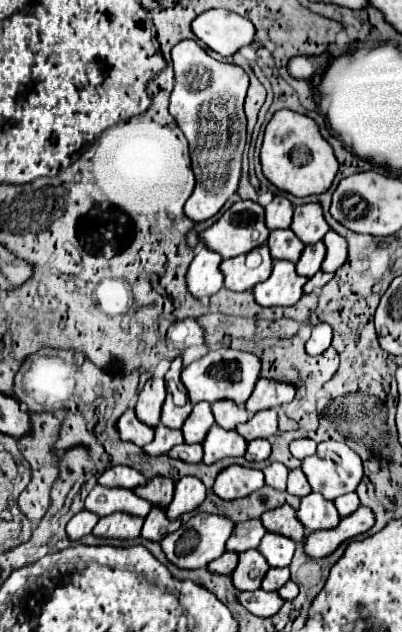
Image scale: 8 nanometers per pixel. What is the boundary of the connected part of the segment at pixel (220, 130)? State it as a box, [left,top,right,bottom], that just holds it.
[169,40,249,222]

